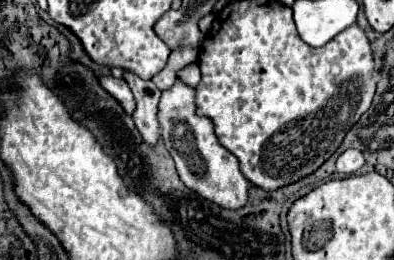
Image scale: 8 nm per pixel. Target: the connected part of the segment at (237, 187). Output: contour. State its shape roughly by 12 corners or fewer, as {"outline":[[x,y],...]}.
{"outline":[[179,77],[159,125],[181,181],[227,209],[249,181]]}

